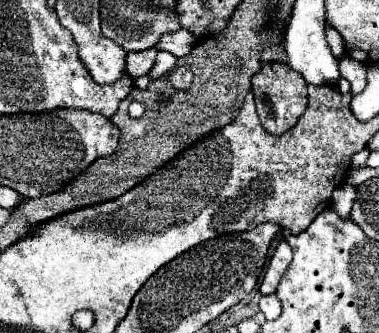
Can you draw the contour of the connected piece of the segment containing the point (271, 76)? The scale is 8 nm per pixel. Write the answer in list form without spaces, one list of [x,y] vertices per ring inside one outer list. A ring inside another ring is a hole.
[[[282,63],[264,65],[252,79],[252,93],[258,117],[270,135],[282,135],[288,129],[292,129],[292,125],[298,121],[298,117],[304,113],[308,105],[306,81],[302,81],[302,77],[296,71],[292,71],[288,65]]]

